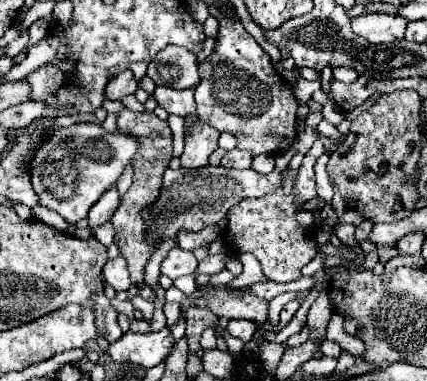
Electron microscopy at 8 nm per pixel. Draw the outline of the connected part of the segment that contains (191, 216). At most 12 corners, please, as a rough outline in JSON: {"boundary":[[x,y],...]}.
{"boundary":[[223,166],[165,170],[141,218],[161,240],[145,266],[155,292],[177,232],[217,224],[279,186],[283,172]]}

